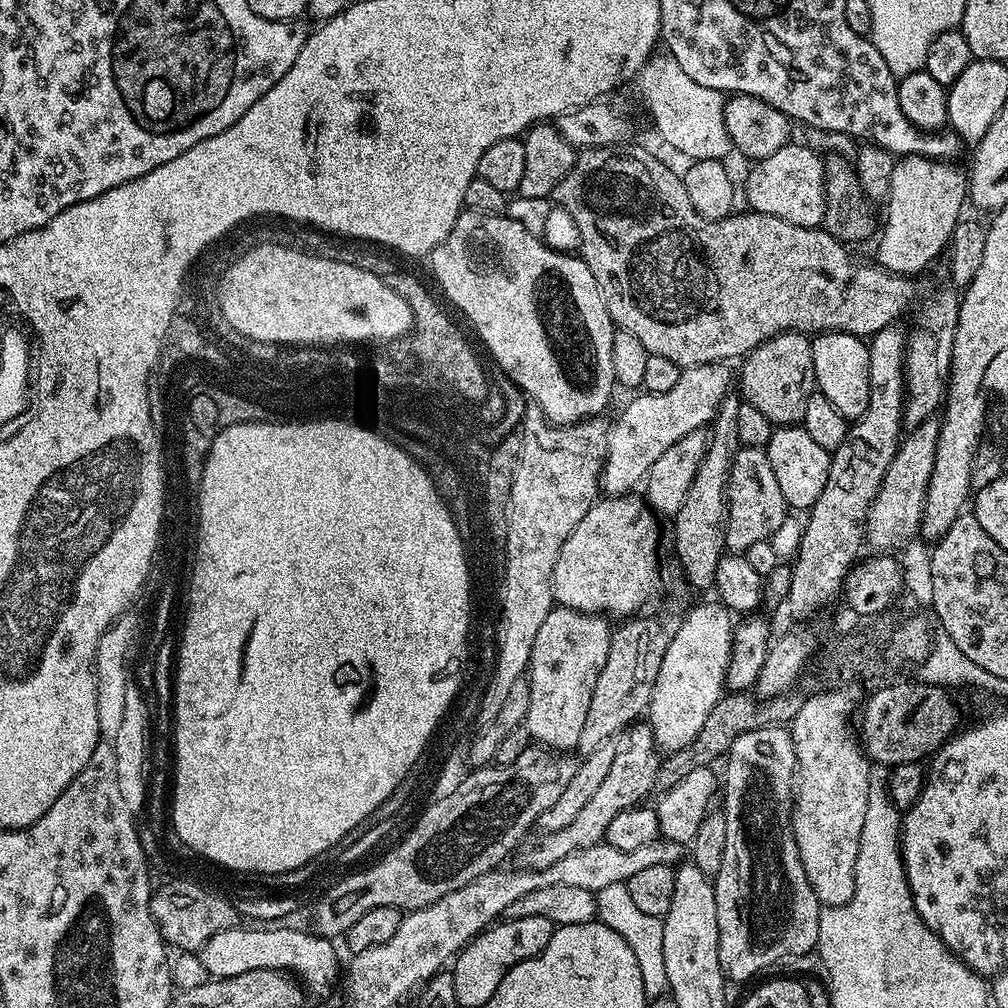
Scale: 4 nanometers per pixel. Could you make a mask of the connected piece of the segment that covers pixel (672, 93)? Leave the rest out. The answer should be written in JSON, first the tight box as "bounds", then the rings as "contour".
{"bounds":[638,54,733,161],"contour":[[[653,54],[645,62],[644,68],[640,71],[638,85],[644,91],[644,100],[648,103],[648,112],[652,115],[652,120],[656,123],[656,132],[673,148],[676,152],[681,152],[684,156],[689,156],[689,161],[697,160],[718,160],[723,161],[727,152],[733,151],[730,142],[730,134],[726,132],[726,122],[724,121],[724,101],[725,93],[714,90],[710,86],[698,86],[682,66],[673,56],[667,54]]]}

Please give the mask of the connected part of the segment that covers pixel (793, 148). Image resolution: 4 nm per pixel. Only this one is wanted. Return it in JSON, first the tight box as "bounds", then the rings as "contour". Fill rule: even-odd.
{"bounds":[742,142,824,228],"contour":[[[790,142],[782,150],[774,150],[766,158],[751,165],[744,180],[742,196],[748,199],[747,207],[753,212],[782,218],[794,226],[818,228],[824,223],[824,160],[812,148]]]}

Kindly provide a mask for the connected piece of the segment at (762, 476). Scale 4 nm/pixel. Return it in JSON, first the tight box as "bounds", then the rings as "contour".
{"bounds":[724,447,790,554],"contour":[[[741,447],[732,460],[732,469],[726,489],[728,493],[728,523],[724,525],[724,547],[729,553],[742,554],[754,542],[769,539],[790,509],[782,498],[778,478],[770,470],[768,453],[764,448]]]}

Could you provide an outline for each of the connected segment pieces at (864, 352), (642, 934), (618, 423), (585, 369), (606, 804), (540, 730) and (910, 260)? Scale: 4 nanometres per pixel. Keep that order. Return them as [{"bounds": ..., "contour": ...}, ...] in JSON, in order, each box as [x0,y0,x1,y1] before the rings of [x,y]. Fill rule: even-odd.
[{"bounds":[812,332,870,422],"contour":[[[822,332],[812,340],[812,353],[814,354],[814,374],[816,386],[819,392],[838,409],[849,422],[858,419],[866,410],[870,402],[870,358],[868,357],[868,345],[861,337],[852,336],[849,332]]]},{"bounds":[596,883,668,1000],"contour":[[[615,883],[604,886],[596,892],[596,914],[599,923],[610,926],[615,933],[625,938],[626,944],[632,949],[642,971],[643,990],[650,1000],[661,999],[668,989],[666,964],[663,959],[662,943],[664,921],[661,917],[645,914],[630,898],[627,884]]]},{"bounds":[602,362,734,497],"contour":[[[724,362],[699,364],[683,369],[678,382],[665,392],[644,392],[636,394],[620,412],[616,421],[611,421],[608,430],[608,453],[604,459],[602,488],[609,497],[631,493],[636,483],[643,481],[648,471],[686,434],[701,431],[711,425],[718,406],[729,395],[734,384],[734,372]]]},{"bounds":[430,211,617,424],"contour":[[[461,211],[460,217],[454,222],[454,226],[440,245],[430,254],[432,260],[432,272],[444,291],[444,296],[476,327],[482,343],[488,347],[487,355],[491,357],[495,365],[501,369],[521,389],[525,397],[531,403],[538,405],[544,411],[544,419],[550,424],[578,424],[582,420],[590,420],[601,415],[600,411],[608,404],[612,396],[612,388],[617,387],[614,378],[614,362],[612,361],[612,333],[614,325],[608,317],[606,302],[602,298],[602,290],[598,290],[598,282],[594,282],[594,274],[590,274],[590,266],[581,260],[579,255],[563,256],[560,252],[551,252],[544,245],[545,241],[539,236],[530,234],[526,226],[511,220],[507,214],[491,216],[485,212]]]},{"bounds":[514,722,662,872],"contour":[[[640,722],[629,727],[627,736],[628,748],[621,747],[617,751],[614,763],[606,774],[606,782],[602,782],[594,798],[586,802],[586,806],[578,813],[578,818],[574,818],[570,826],[562,826],[562,830],[540,832],[533,840],[525,839],[514,856],[514,860],[517,860],[515,863],[519,867],[526,868],[529,872],[540,872],[546,866],[552,866],[554,862],[558,862],[558,858],[566,858],[566,854],[574,850],[601,843],[610,822],[614,822],[618,814],[647,801],[644,799],[647,798],[648,791],[656,788],[656,775],[660,769],[662,756],[656,747],[656,739],[651,727],[647,723]]]},{"bounds":[523,606,613,754],"contour":[[[556,606],[553,607],[550,614],[546,614],[546,622],[542,622],[542,626],[538,626],[538,638],[534,638],[534,650],[530,654],[530,662],[526,669],[526,679],[530,690],[530,710],[526,710],[526,718],[523,723],[523,727],[528,729],[528,733],[530,733],[537,745],[549,750],[555,750],[560,754],[568,754],[564,753],[568,751],[571,753],[578,746],[578,738],[582,735],[582,726],[586,723],[586,710],[590,706],[590,694],[594,694],[594,682],[598,682],[598,674],[602,674],[602,666],[606,666],[606,654],[610,654],[613,629],[608,628],[607,623],[609,624],[609,621],[603,615]]]},{"bounds":[875,156,966,277],"contour":[[[901,156],[890,178],[890,190],[886,207],[888,221],[884,224],[884,233],[880,236],[880,245],[876,248],[875,263],[887,272],[896,272],[900,276],[915,277],[936,255],[943,253],[952,239],[952,231],[962,219],[960,212],[966,208],[966,176],[955,168],[955,163],[929,160],[927,156]]]}]

